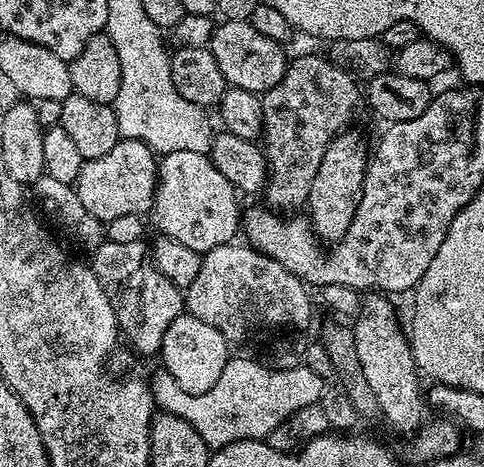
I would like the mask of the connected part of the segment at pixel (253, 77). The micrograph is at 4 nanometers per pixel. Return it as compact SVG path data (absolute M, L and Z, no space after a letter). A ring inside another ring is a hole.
M226 19L218 22L214 26L208 48L215 57L226 84L230 87L264 93L279 85L279 81L285 76L286 48L282 44L271 41L271 37L263 37L263 33L252 27L248 19Z

